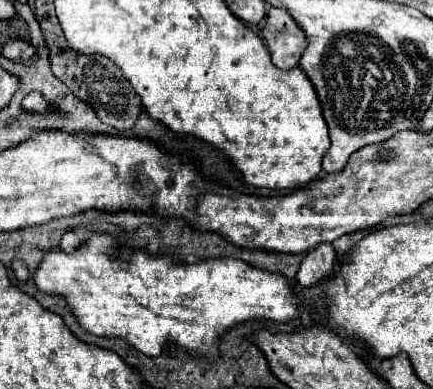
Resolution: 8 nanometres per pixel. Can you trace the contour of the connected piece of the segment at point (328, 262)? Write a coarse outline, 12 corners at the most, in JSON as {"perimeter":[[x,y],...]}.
{"perimeter":[[331,244],[309,250],[297,272],[307,288],[335,272]]}

